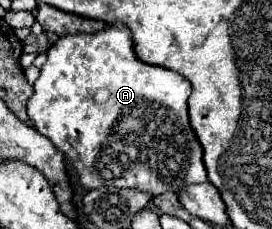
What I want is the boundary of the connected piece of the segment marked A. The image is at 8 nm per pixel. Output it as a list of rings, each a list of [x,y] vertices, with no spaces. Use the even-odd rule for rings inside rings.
[[[113,23],[99,33],[65,35],[47,51],[47,61],[41,67],[35,91],[27,103],[27,115],[35,129],[49,137],[53,145],[65,153],[79,175],[85,189],[97,187],[137,187],[151,195],[179,191],[183,185],[207,181],[203,165],[203,149],[189,125],[187,99],[191,83],[179,73],[137,59],[131,43],[131,31]]]

